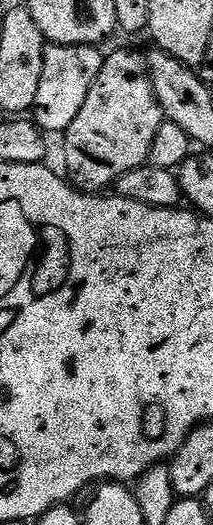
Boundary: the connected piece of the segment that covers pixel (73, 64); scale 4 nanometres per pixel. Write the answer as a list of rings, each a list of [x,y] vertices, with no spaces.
[[[47,44],[44,71],[40,75],[40,91],[36,91],[36,103],[32,110],[32,120],[43,133],[62,135],[68,127],[72,127],[72,119],[80,115],[84,99],[88,99],[88,91],[92,91],[92,83],[96,83],[96,75],[100,75],[104,60],[102,51],[96,45]]]

